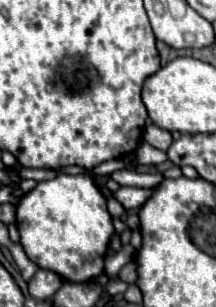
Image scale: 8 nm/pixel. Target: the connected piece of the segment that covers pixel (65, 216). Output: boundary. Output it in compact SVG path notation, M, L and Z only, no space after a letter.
M91 171L79 175L57 175L49 181L39 181L33 191L19 199L16 221L19 242L37 267L51 269L63 279L79 283L87 283L103 273L113 223L107 211L107 201Z

